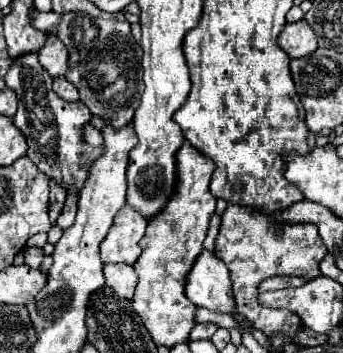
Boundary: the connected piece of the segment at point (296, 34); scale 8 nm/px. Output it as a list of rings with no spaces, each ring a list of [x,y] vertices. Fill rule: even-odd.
[[[300,20],[284,26],[278,44],[290,58],[304,58],[316,50],[316,34],[306,20]]]

